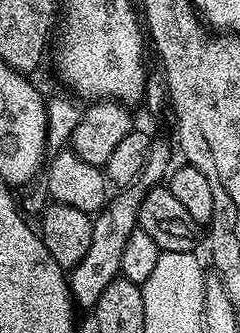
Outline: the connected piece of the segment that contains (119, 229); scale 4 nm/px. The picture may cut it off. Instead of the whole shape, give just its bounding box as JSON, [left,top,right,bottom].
[69,188,144,311]

